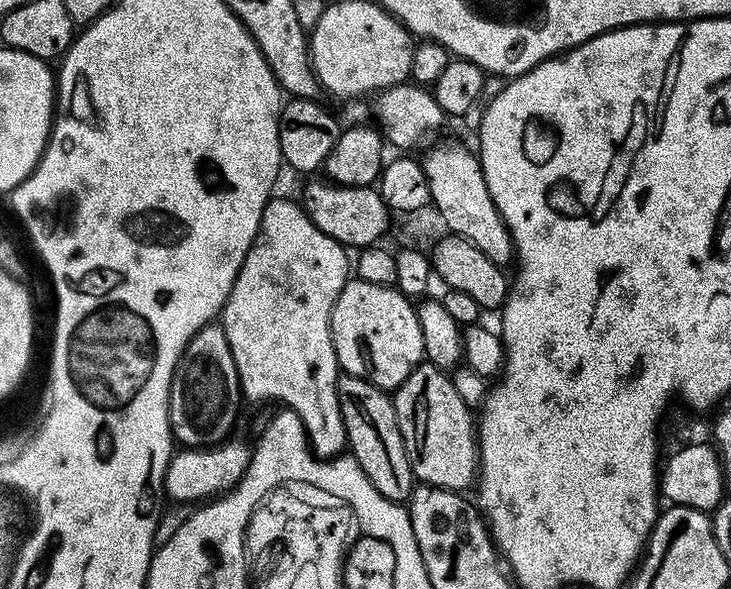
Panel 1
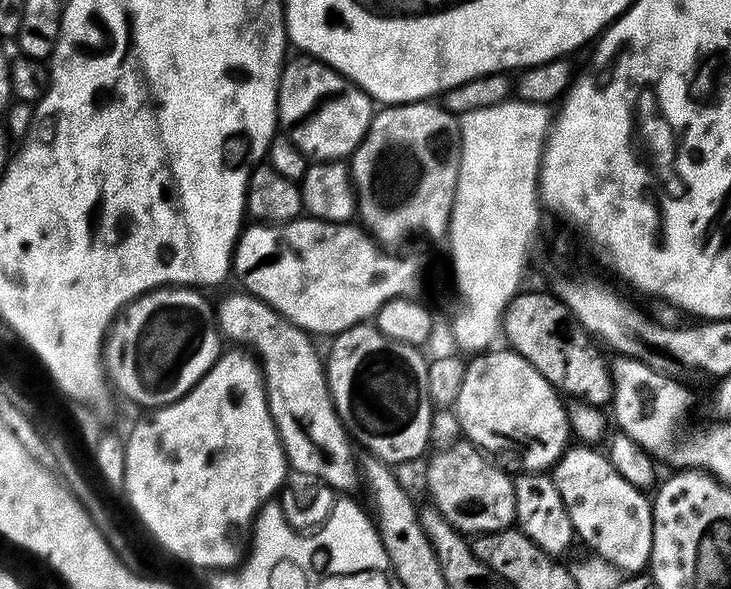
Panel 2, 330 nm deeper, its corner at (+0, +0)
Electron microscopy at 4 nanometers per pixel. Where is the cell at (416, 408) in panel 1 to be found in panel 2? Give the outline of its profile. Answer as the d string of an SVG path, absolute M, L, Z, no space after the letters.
M459 439L427 457L428 469L424 472L424 480L428 483L431 507L441 512L460 534L501 532L504 528L513 527L516 518L513 477L471 440Z

